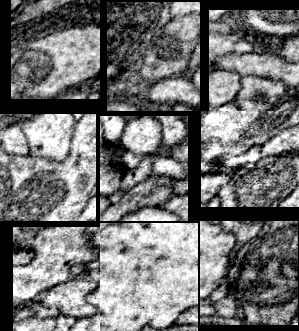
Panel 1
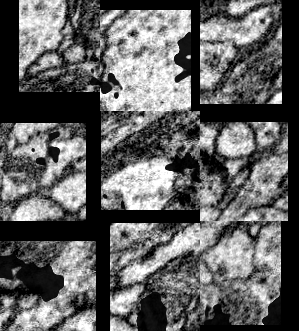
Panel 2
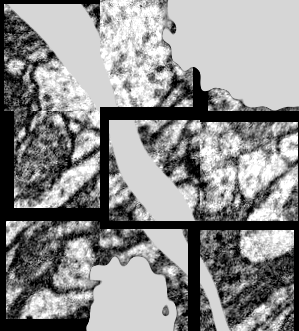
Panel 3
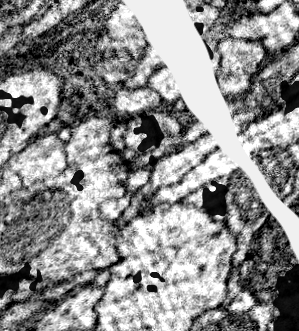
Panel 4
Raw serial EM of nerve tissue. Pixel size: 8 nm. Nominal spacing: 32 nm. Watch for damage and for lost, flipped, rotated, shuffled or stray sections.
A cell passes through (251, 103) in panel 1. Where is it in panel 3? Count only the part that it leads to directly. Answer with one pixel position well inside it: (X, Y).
(75, 267)

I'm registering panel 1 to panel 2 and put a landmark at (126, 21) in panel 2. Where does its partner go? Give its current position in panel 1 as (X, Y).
(119, 229)

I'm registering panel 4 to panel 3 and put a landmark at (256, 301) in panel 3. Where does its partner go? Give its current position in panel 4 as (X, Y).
(54, 28)

